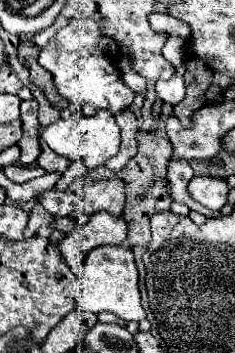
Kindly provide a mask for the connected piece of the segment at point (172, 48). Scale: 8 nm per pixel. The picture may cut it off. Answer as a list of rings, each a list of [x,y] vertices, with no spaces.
[[[169,37],[163,45],[163,55],[169,59],[173,67],[181,67],[187,59],[187,43],[179,37]]]

